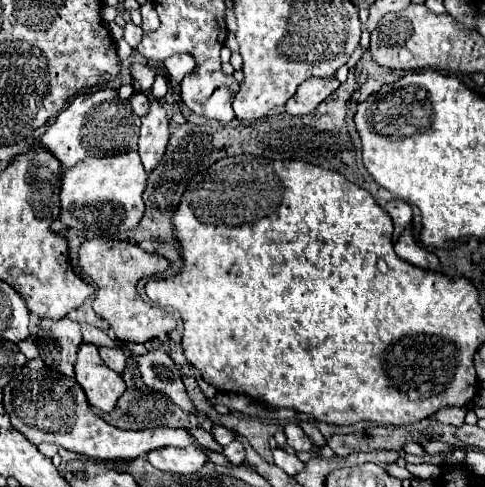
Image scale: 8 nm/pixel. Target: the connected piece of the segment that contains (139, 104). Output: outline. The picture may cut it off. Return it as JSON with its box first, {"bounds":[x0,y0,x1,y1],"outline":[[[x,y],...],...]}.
{"bounds":[129,92,149,116],"outline":[[[135,92],[135,94],[129,98],[129,104],[131,104],[131,108],[133,108],[133,112],[135,112],[137,116],[143,116],[143,114],[147,114],[147,110],[149,110],[149,96],[147,96],[145,92]]]}

